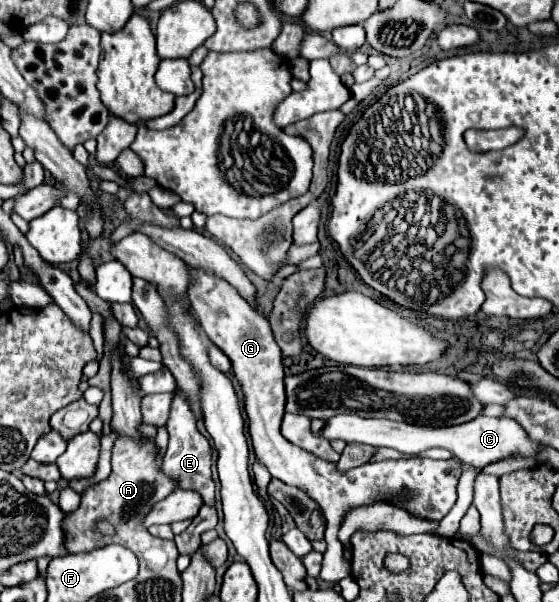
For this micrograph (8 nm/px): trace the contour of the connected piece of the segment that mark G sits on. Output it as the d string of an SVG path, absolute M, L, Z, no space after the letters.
M190 268L192 286L188 290L192 310L198 318L200 328L208 338L230 358L232 374L242 386L244 408L248 414L248 434L252 438L256 460L266 466L266 470L288 486L304 490L322 510L326 518L328 548L322 560L320 578L324 582L336 584L344 578L350 564L342 558L342 542L338 540L338 530L346 514L356 506L366 506L374 502L388 502L398 506L412 516L426 520L442 520L450 508L456 504L456 486L460 478L460 462L450 460L430 460L430 458L410 458L410 460L384 460L376 464L362 464L340 472L334 462L320 460L310 452L296 448L280 434L280 422L284 416L284 370L282 354L276 346L268 320L258 314L230 284L216 276L208 276L204 270Z

